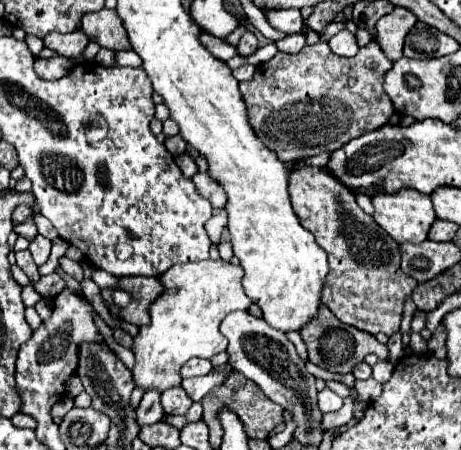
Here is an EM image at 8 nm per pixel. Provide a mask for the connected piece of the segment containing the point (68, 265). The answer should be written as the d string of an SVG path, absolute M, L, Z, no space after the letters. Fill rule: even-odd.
M63 256L63 258L59 258L59 266L69 274L69 276L73 276L75 280L83 280L83 270L81 270L81 266L79 266L79 262L73 262L73 260L69 260L67 256Z

